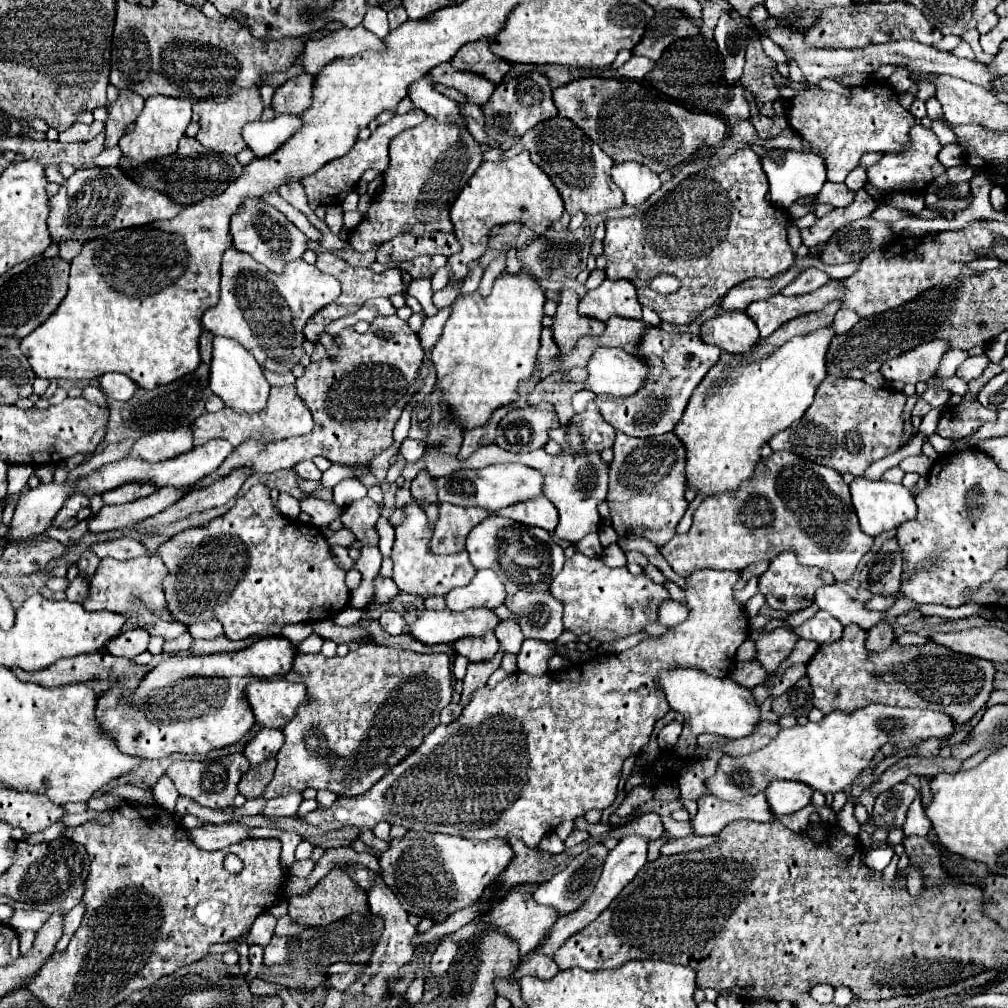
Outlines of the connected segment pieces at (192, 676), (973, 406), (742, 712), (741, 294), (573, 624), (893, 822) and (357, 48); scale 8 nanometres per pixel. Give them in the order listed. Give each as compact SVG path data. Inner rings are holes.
M266 637L234 653L168 657L140 681L134 697L126 697L126 691L118 687L98 697L96 721L118 721L118 705L136 705L136 741L114 743L122 753L140 759L162 759L170 753L210 753L234 745L254 727L246 685L256 679L286 677L296 653L298 647L288 639Z
M976 399L962 401L960 405L954 405L954 411L946 409L942 413L938 427L936 427L936 433L940 437L956 441L956 439L962 439L962 437L976 433L984 423L996 421L996 417L998 417L996 411L982 407Z
M668 669L660 673L658 683L664 689L670 707L686 715L682 735L675 746L676 753L681 757L692 756L700 733L714 733L720 737L736 739L736 737L748 737L750 733L756 731L760 723L760 705L756 703L752 689L736 685L730 677L718 679L702 673L700 669Z
M786 271L778 277L770 277L770 279L748 279L736 287L732 287L724 297L722 297L722 303L720 303L720 313L726 313L726 311L746 311L746 307L752 303L752 301L760 301L764 297L772 297L772 295L778 295L780 289L784 289L790 281L794 281L798 277L800 271Z
M574 553L566 559L564 569L554 577L550 593L564 605L564 627L574 635L588 633L600 643L612 643L628 635L644 631L650 621L658 621L658 607L670 599L664 583L656 583L648 575L634 577L626 567L610 569L600 557Z
M908 783L894 785L892 789L880 793L876 797L874 811L872 811L872 817L870 817L874 827L886 827L886 829L902 827L904 819L906 819L906 811L908 811L910 803L918 795L920 793L912 785L908 785Z
M362 25L354 29L336 29L330 31L322 39L306 41L304 51L300 55L300 65L304 71L316 75L324 65L328 65L338 58L348 58L357 55L366 49L384 49L384 41L364 29Z

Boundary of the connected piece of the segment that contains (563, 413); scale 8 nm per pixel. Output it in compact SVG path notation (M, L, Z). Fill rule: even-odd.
M570 369L570 371L564 371L564 373L556 371L536 385L536 389L528 397L528 403L530 405L542 403L542 401L552 403L556 413L558 413L560 423L566 425L574 415L572 395L584 389L586 377L588 377L586 369Z

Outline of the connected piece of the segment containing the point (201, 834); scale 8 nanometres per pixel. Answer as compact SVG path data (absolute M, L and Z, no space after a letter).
M224 823L224 825L204 825L200 829L188 829L188 835L196 847L216 851L248 839L250 831L252 831L250 827L244 827L240 823Z

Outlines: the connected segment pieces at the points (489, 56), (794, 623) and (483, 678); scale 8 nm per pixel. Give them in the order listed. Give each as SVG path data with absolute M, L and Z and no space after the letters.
M482 39L460 47L460 53L456 53L456 57L450 61L452 67L460 71L470 69L476 71L478 75L484 75L492 83L502 83L502 79L512 71L512 63L504 61L502 57L496 57L490 51L492 41L494 39Z
M812 605L812 607L808 607L808 609L802 609L802 611L796 611L796 613L788 615L788 617L786 617L786 621L790 623L791 628L798 627L798 625L802 625L808 617L812 617L816 611L818 611L818 607L816 607L816 605Z
M498 651L498 653L494 655L494 659L486 661L486 663L478 663L478 665L476 665L476 663L470 663L470 665L468 665L468 673L466 673L466 677L464 677L464 691L462 691L460 707L466 707L466 705L470 703L470 699L472 699L472 693L474 693L476 689L480 689L480 687L486 685L488 677L498 669L502 657L504 657L504 651Z

